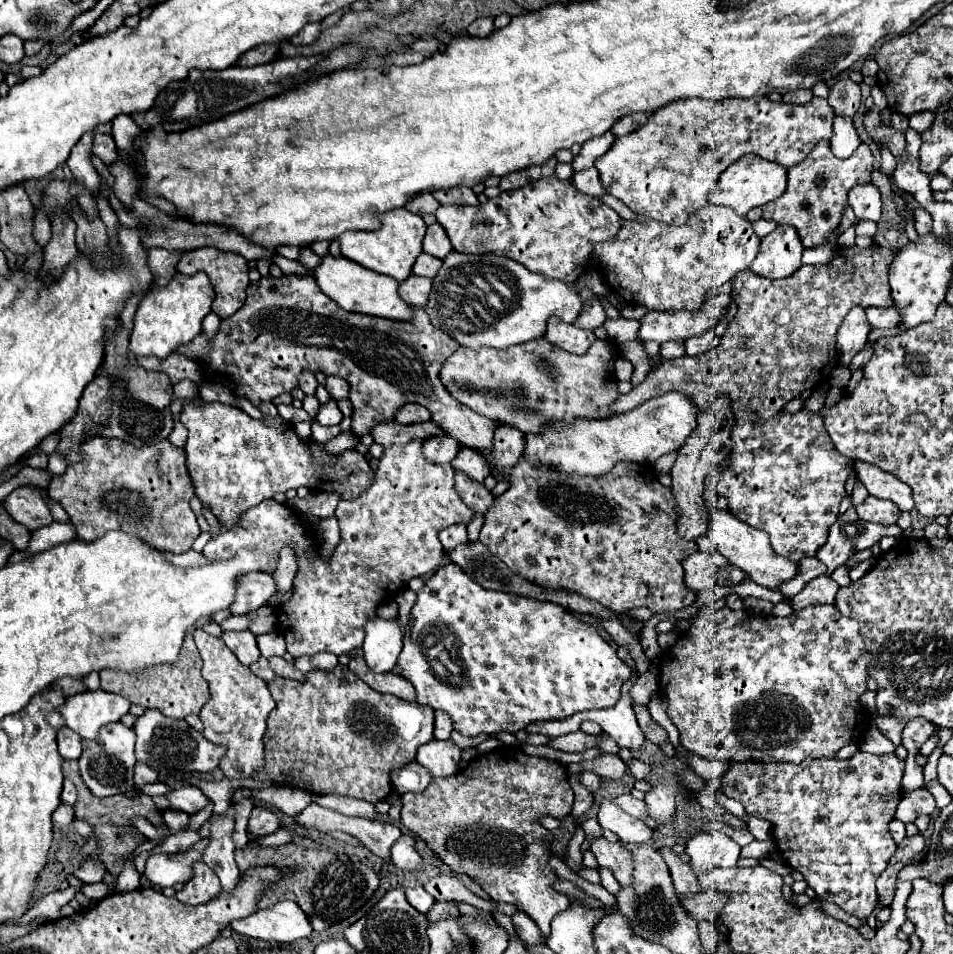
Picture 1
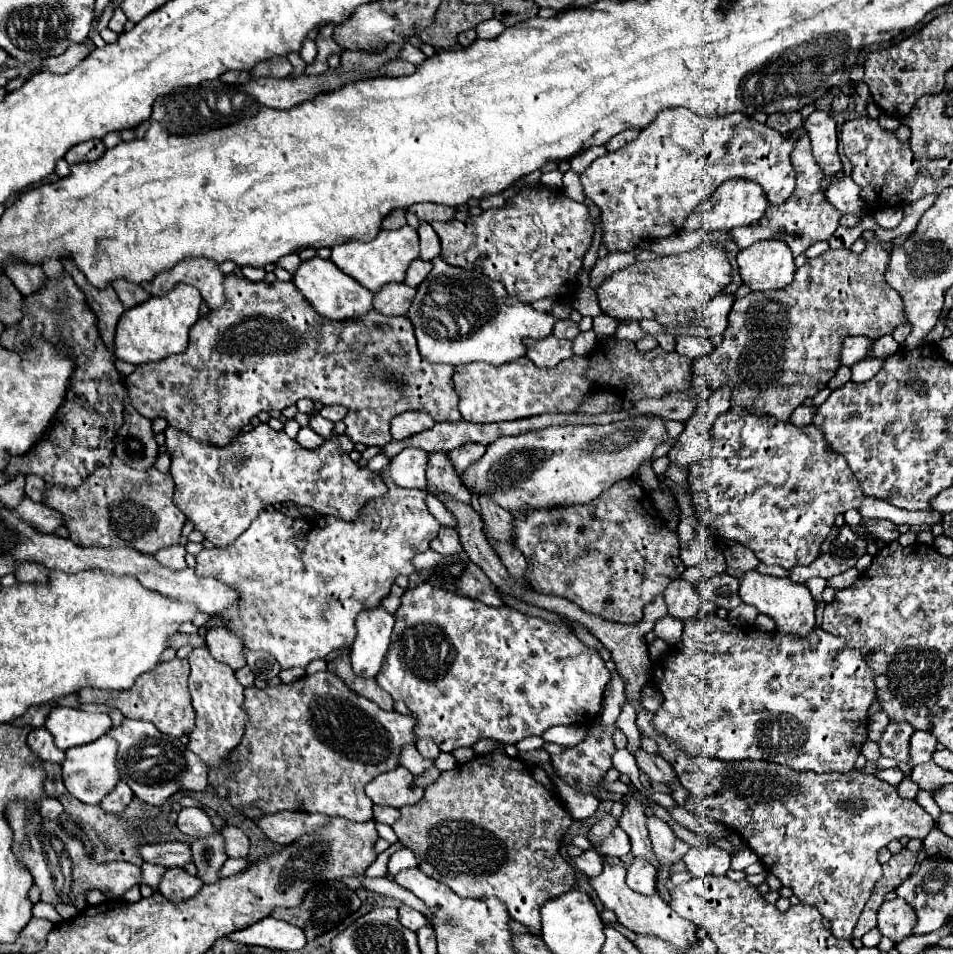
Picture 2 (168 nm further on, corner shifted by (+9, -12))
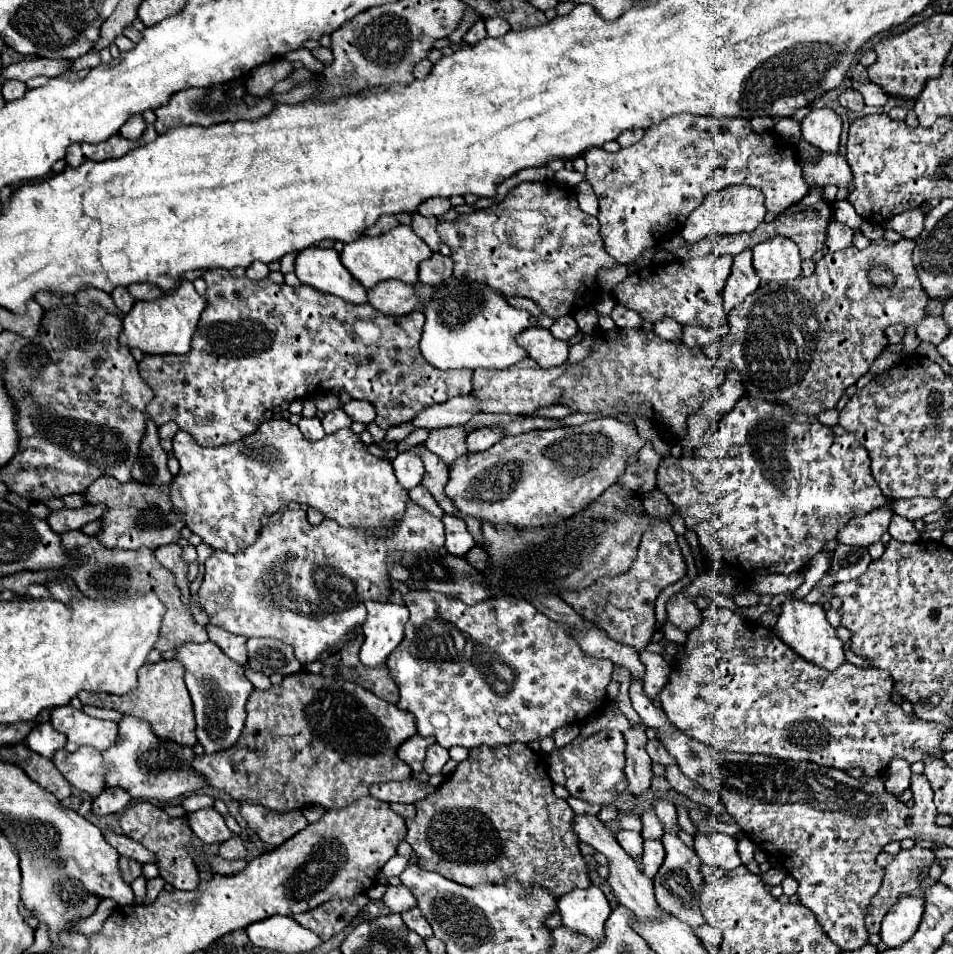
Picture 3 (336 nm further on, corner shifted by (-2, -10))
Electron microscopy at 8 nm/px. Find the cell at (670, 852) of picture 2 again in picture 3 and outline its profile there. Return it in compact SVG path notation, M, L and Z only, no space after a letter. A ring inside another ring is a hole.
M666 834L662 836L664 848L666 848L666 858L660 870L654 876L654 890L656 890L656 902L666 914L672 914L674 918L680 918L688 922L690 926L702 926L704 916L698 908L700 902L700 890L702 890L702 874L700 874L700 858L696 856L694 850L690 850L678 836Z

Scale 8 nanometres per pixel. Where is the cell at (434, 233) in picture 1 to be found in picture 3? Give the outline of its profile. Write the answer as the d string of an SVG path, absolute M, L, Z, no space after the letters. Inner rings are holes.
M418 212L412 214L412 230L430 246L432 252L438 252L438 246L440 246L440 236L436 234L436 224L438 224L438 218L426 218Z

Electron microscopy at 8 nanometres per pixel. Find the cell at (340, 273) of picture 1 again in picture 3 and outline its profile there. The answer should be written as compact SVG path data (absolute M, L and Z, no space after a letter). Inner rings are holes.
M312 246L302 250L294 260L294 272L302 284L308 284L320 292L340 296L352 304L366 302L366 288L350 276L334 248Z

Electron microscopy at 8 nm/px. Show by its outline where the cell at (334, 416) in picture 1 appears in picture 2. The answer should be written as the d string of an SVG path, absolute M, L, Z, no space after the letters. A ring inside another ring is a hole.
M311 414L311 420L309 420L309 426L323 438L331 438L333 436L333 422L325 420L321 414Z

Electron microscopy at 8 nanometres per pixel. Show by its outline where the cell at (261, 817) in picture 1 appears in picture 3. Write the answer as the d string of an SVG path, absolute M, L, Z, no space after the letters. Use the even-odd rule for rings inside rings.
M232 836L230 840L226 840L220 850L218 850L218 856L226 858L226 860L238 860L238 858L246 858L246 848L240 840L240 836Z

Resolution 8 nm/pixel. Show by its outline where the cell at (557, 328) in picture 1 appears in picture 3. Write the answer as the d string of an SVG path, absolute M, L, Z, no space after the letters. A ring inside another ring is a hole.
M532 326L530 330L524 330L518 334L516 342L528 352L532 360L538 362L542 368L552 368L552 366L562 366L568 358L568 342L556 340L550 330Z

